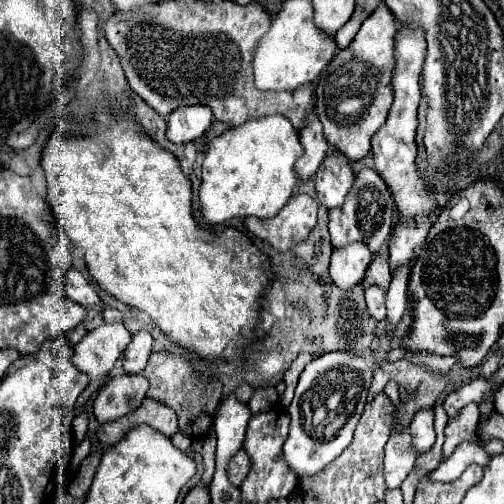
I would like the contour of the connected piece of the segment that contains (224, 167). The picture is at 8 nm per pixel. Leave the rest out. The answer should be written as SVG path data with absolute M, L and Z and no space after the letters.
M274 114L268 118L248 120L238 128L228 128L220 136L216 136L206 152L202 164L202 184L200 184L200 212L208 224L222 224L230 218L272 218L294 194L294 186L298 184L294 162L302 156L302 144L296 128L290 124L286 116Z

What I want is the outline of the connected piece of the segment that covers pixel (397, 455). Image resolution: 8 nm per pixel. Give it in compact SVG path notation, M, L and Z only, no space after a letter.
M394 430L390 440L386 442L386 458L384 458L384 480L388 488L400 488L404 478L414 470L416 450L412 448L410 430Z

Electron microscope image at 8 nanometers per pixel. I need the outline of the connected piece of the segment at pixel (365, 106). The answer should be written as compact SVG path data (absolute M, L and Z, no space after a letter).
M384 2L368 16L352 44L332 58L320 72L316 84L316 114L324 124L326 140L336 146L350 162L362 160L370 152L372 134L386 122L392 106L392 70L394 70L394 36L398 22Z

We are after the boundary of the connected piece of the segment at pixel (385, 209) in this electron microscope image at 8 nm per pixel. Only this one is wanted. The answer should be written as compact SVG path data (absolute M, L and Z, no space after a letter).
M362 168L354 180L352 190L346 196L344 206L330 210L328 216L330 216L328 228L330 228L330 238L332 238L334 248L342 248L350 242L364 240L376 254L380 246L390 238L392 224L396 218L396 208L394 208L394 198L390 194L390 188L382 180L382 176L378 176L378 172L372 168Z

